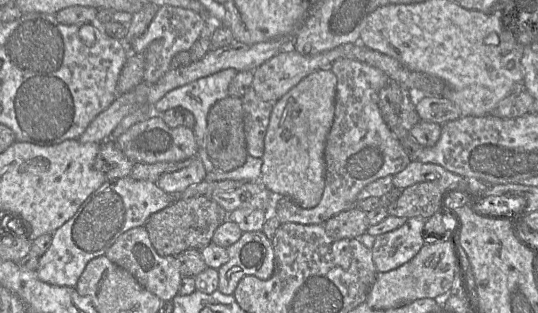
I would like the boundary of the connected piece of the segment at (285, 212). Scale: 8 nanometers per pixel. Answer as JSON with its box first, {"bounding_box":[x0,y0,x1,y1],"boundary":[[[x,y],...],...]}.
{"bounding_box":[275,58,411,225],"boundary":[[[343,58],[331,65],[331,70],[337,78],[335,114],[330,132],[327,136],[324,158],[326,163],[325,188],[319,204],[313,208],[300,207],[289,198],[281,197],[275,206],[275,215],[283,223],[298,223],[303,225],[323,225],[336,214],[354,207],[360,191],[369,183],[386,177],[393,176],[405,169],[411,162],[410,156],[402,148],[399,139],[390,130],[384,121],[379,106],[379,91],[390,84],[391,80],[383,71],[367,63]]]}

